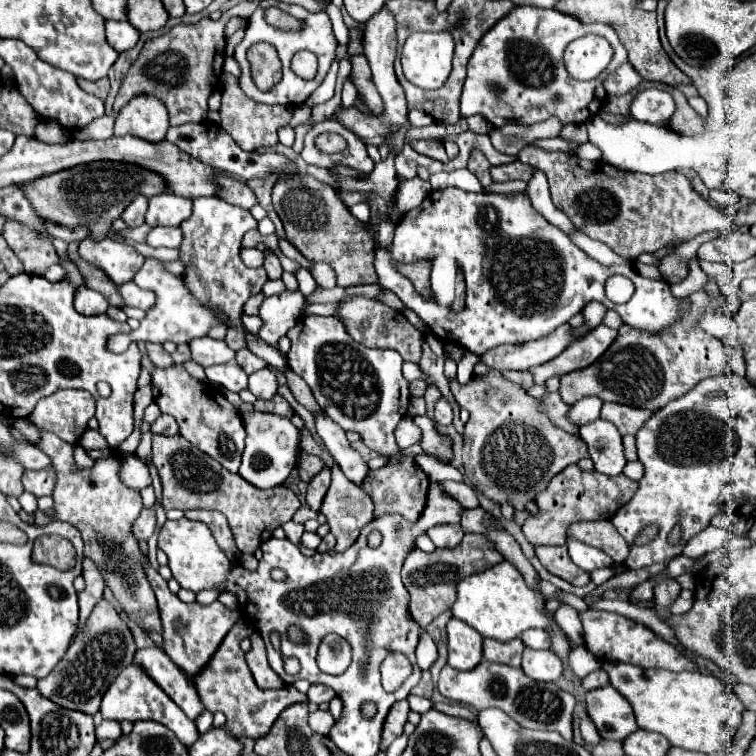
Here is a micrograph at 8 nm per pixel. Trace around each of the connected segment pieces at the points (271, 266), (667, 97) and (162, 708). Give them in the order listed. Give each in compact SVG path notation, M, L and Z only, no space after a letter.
M265 246L261 248L261 252L265 254L265 272L267 272L267 276L271 278L271 280L275 280L275 278L281 278L281 274L283 274L283 268L281 268L281 264L279 264L279 260L277 260L277 256L275 256L275 252L271 252L271 250L267 250Z
M643 90L631 104L631 116L639 122L665 124L675 112L675 102L671 94L663 90Z
M139 664L127 666L115 678L115 682L109 686L109 690L105 692L103 702L101 702L101 716L105 720L117 720L117 722L123 722L123 720L129 720L129 722L155 720L155 722L167 726L171 732L175 732L175 736L185 746L191 746L191 742L195 742L199 738L195 722L185 716L185 712L163 692L161 686L157 686L157 682L151 680L151 676L145 674L145 670L141 670Z

